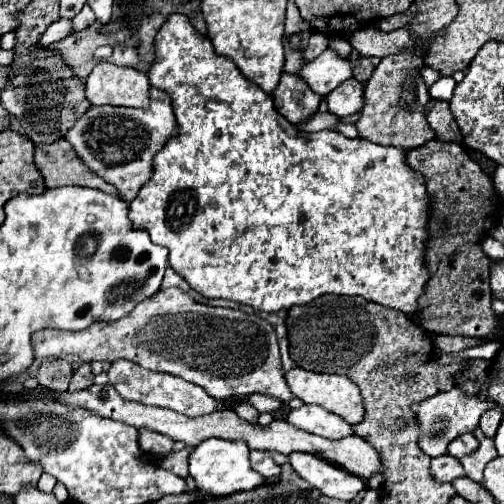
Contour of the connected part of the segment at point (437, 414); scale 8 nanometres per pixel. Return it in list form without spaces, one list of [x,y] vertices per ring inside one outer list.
[[[452,388],[444,394],[436,394],[424,402],[418,402],[414,406],[416,410],[416,418],[420,422],[420,448],[424,454],[428,456],[442,456],[446,454],[446,446],[452,438],[460,436],[460,434],[466,434],[466,432],[472,432],[476,426],[478,426],[478,420],[480,416],[488,410],[488,408],[494,408],[496,404],[494,402],[488,402],[488,400],[480,400],[476,396],[466,396],[460,388]]]

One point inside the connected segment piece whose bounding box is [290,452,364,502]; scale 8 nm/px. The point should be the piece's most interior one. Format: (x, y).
(332, 481)

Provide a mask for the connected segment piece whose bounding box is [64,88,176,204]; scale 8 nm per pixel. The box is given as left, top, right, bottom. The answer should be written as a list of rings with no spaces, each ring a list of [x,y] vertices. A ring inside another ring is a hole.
[[[154,88],[148,110],[124,106],[92,106],[92,110],[84,112],[66,132],[64,140],[74,146],[76,156],[90,172],[112,184],[118,190],[118,196],[130,204],[136,198],[140,186],[150,178],[154,154],[172,134],[176,134],[176,120],[170,96],[164,90]]]

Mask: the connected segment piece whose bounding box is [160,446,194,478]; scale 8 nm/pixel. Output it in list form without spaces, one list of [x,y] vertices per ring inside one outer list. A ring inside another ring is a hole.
[[[184,448],[180,452],[172,452],[168,454],[164,460],[160,460],[160,466],[164,470],[172,470],[174,474],[178,474],[180,478],[186,478],[188,476],[188,454],[192,452],[194,448]]]

